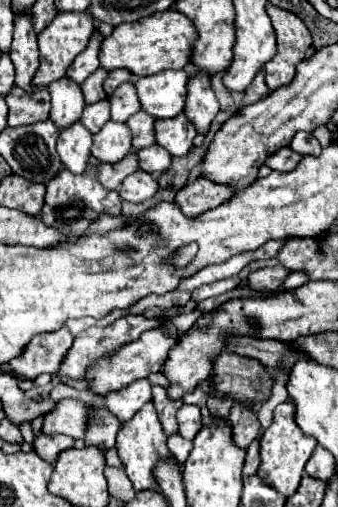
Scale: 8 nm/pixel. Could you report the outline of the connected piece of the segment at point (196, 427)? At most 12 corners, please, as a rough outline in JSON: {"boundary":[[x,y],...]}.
{"boundary":[[184,404],[178,410],[178,432],[194,440],[202,428],[200,408]]}

